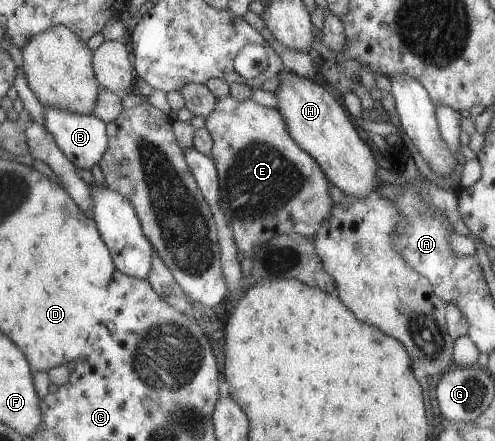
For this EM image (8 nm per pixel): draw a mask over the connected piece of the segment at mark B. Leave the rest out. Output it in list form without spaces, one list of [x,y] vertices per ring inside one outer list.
[[[42,105],[42,111],[46,115],[44,126],[54,135],[56,144],[64,151],[64,154],[76,165],[78,169],[90,170],[94,165],[100,166],[102,157],[105,157],[106,149],[109,149],[109,134],[107,124],[93,115],[85,115],[70,111],[70,109],[60,109],[54,105]]]

